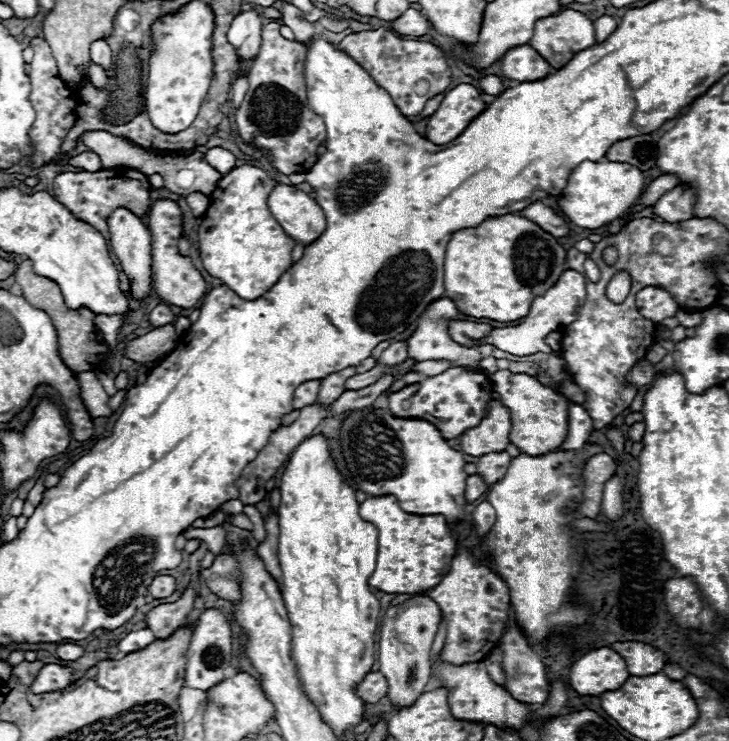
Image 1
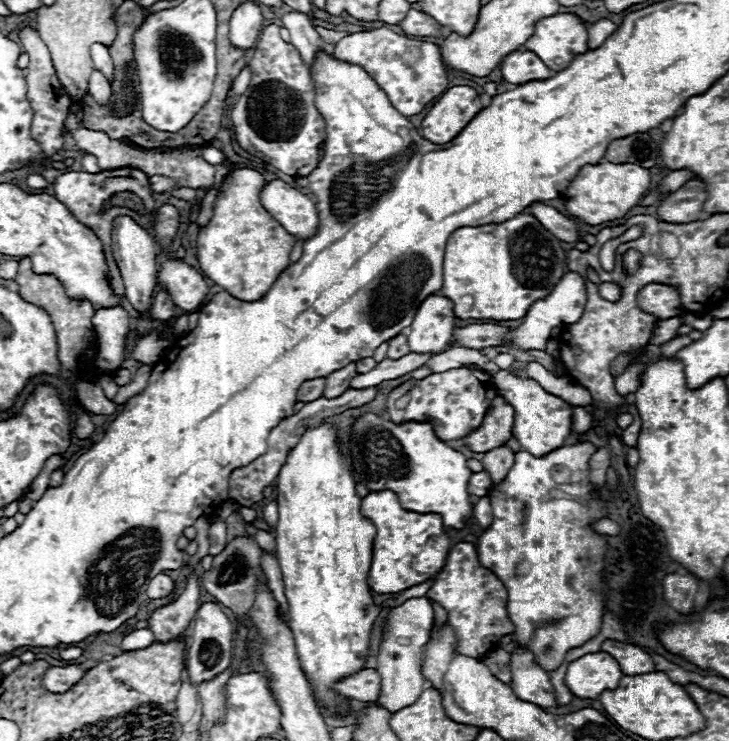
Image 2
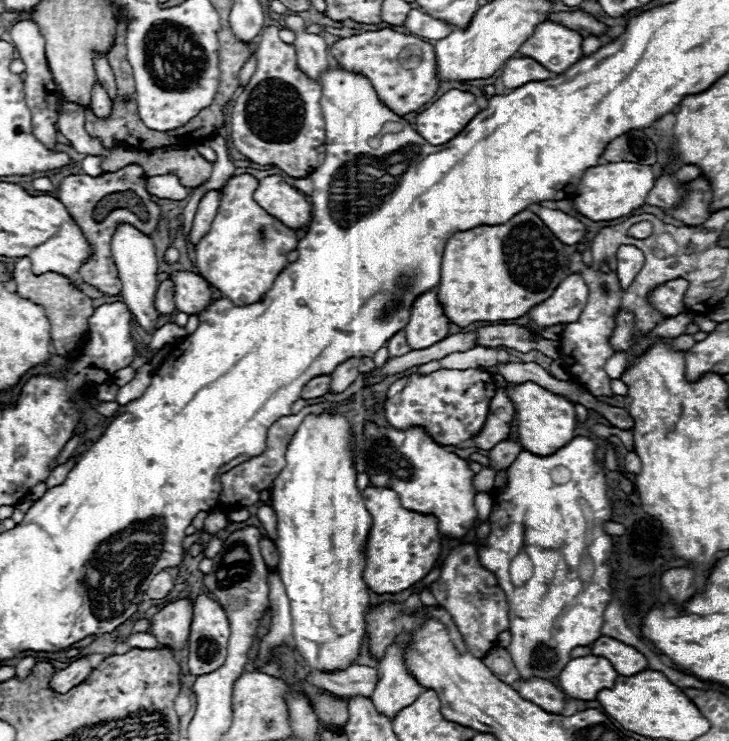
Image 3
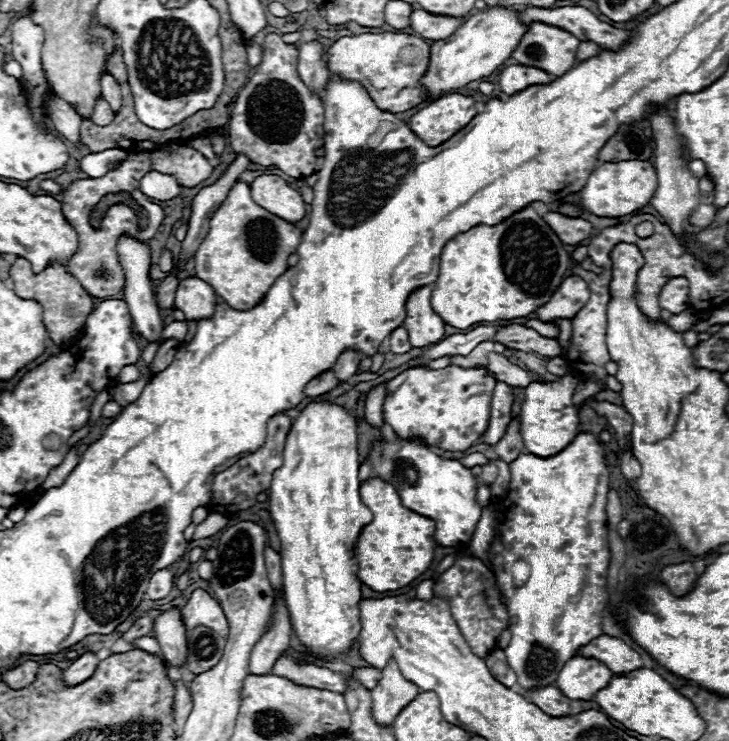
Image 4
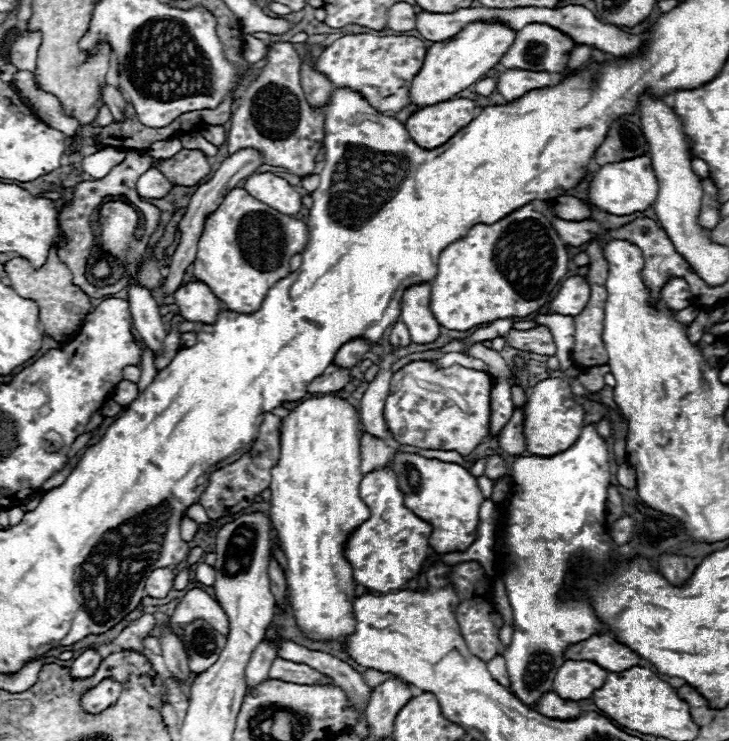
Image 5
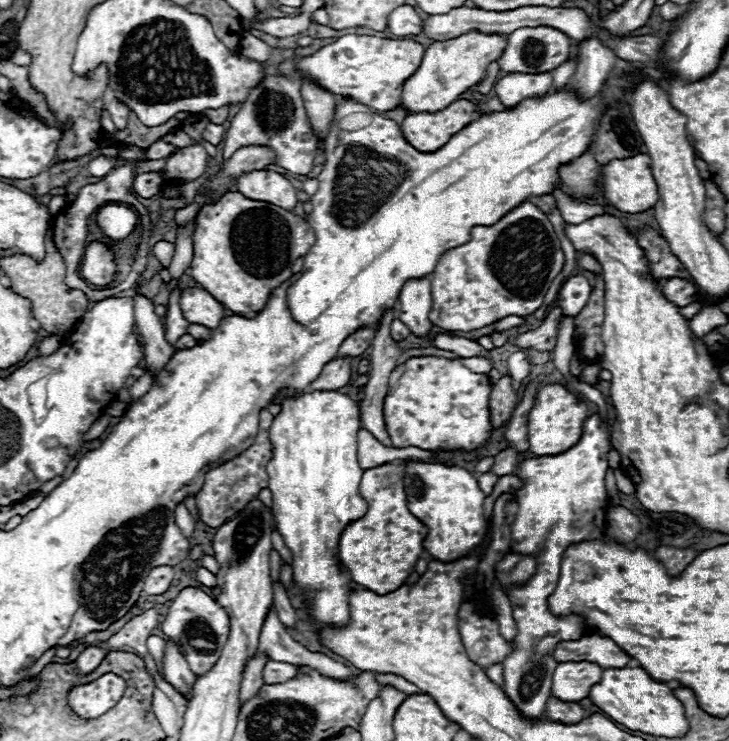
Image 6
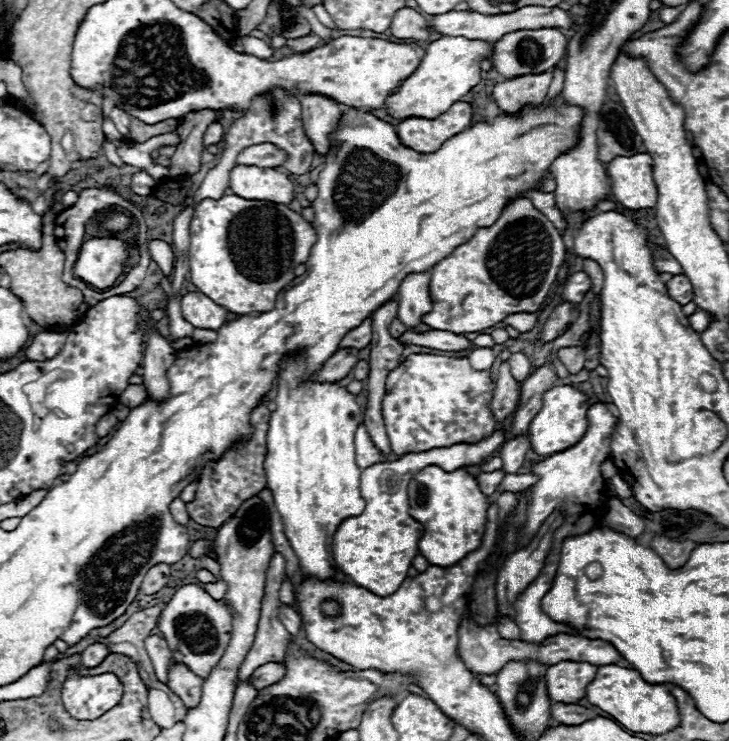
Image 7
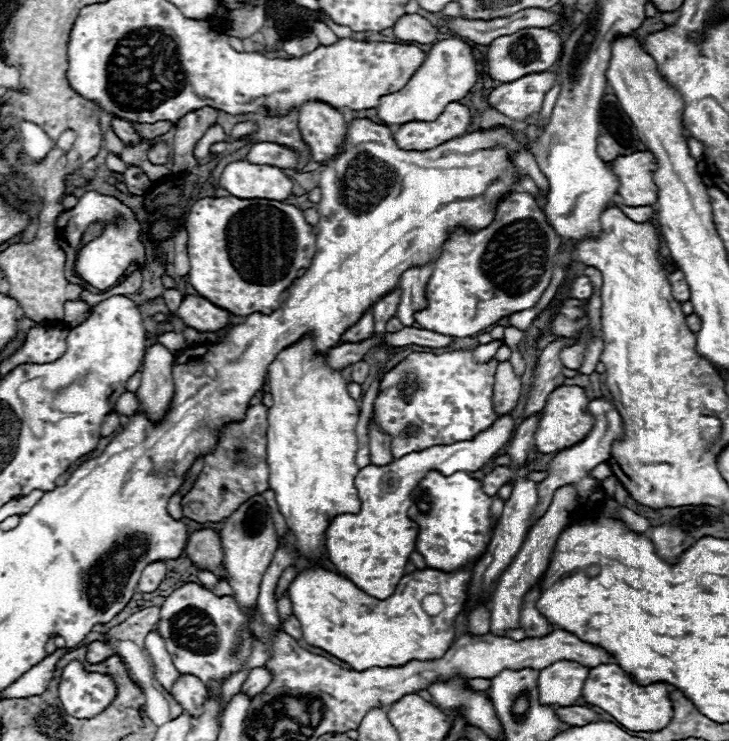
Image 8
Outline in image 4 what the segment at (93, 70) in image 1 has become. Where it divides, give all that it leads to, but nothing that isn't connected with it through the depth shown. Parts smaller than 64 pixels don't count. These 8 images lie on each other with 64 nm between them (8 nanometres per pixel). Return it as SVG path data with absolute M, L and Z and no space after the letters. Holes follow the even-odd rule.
M98 96L98 100L96 100L94 112L92 112L92 120L96 124L110 124L114 120L114 112L112 112L110 104L102 96Z

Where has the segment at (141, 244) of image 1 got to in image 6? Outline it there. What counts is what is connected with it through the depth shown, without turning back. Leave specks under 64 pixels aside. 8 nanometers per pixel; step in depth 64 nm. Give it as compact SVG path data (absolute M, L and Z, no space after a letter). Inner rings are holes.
M134 294L132 300L134 300L134 324L144 344L144 362L156 376L160 368L168 364L168 360L176 350L164 338L164 326L154 312L152 300L148 300L142 294Z

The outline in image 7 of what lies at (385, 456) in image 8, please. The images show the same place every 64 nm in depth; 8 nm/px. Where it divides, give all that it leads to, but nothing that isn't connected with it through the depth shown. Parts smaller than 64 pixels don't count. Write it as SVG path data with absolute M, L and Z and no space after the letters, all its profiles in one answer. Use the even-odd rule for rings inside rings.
M390 300L388 304L384 304L382 308L378 308L372 316L372 330L374 330L374 338L370 342L370 374L368 374L368 386L366 386L366 404L364 404L364 424L372 436L372 442L376 444L376 448L384 454L390 454L390 440L388 440L388 434L386 434L386 428L384 428L384 420L382 420L382 398L386 394L386 378L390 374L390 370L394 370L398 364L400 364L400 356L402 356L402 350L404 346L390 336L388 332L388 326L390 322L396 318L398 314L398 302L396 300Z

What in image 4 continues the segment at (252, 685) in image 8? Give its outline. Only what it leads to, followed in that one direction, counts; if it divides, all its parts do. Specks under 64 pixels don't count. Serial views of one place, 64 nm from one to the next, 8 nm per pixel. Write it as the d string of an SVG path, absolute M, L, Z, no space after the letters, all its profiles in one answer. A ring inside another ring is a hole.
M280 658L274 664L274 674L284 676L296 684L302 686L312 686L312 688L320 688L320 690L330 690L330 692L346 692L346 678L340 672L332 672L328 668L320 668L314 664L304 664L304 666L296 666L292 660L288 658Z

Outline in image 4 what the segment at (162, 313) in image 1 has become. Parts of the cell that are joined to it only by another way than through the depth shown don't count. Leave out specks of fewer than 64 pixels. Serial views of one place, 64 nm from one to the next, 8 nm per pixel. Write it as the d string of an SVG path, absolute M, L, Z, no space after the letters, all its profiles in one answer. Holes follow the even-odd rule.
M176 274L164 278L158 286L156 286L156 302L160 310L172 310L174 308L174 292L178 288L178 278Z

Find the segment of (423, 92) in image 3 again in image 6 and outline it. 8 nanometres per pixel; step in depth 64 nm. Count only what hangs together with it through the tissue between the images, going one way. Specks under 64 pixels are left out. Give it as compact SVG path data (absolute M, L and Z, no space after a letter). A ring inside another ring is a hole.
M346 34L336 42L320 48L314 56L294 58L294 62L282 62L278 70L282 74L288 74L292 72L292 68L298 68L304 76L320 80L320 84L324 84L324 88L328 88L332 94L348 96L362 104L368 104L376 112L386 112L400 106L402 86L418 70L424 58L424 50L426 48L416 40L392 40Z

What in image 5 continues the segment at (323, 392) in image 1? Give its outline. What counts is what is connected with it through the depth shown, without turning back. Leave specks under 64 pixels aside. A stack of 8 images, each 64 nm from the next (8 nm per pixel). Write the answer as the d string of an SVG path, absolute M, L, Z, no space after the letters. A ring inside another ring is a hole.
M352 340L340 348L340 352L334 358L334 364L346 370L352 370L356 364L364 360L364 354L368 352L368 342L366 340Z

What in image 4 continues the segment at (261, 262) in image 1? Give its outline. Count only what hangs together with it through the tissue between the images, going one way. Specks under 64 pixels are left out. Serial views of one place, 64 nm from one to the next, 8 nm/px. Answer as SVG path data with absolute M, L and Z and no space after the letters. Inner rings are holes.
M234 182L226 200L210 220L210 232L194 254L196 276L208 282L224 302L236 310L254 308L274 280L288 270L288 256L296 252L302 230L268 210L260 208L250 196L248 182Z

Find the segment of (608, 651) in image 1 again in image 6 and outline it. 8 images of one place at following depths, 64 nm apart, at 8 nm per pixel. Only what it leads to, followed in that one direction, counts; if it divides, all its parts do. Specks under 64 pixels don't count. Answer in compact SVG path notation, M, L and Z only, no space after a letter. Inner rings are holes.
M560 662L552 676L552 694L558 700L588 698L590 688L600 682L602 668L592 662Z

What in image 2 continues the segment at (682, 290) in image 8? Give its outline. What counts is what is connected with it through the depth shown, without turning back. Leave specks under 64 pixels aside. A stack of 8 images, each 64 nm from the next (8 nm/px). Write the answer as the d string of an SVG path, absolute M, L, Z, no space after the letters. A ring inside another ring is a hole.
M664 284L644 286L638 292L638 306L644 312L660 320L674 318L674 316L680 316L680 312L684 312L680 298L678 298L678 290L672 286L664 286Z

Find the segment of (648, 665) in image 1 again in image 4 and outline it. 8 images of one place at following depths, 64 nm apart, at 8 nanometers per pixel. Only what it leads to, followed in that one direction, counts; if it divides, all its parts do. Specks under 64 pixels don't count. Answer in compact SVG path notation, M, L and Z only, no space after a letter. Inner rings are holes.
M606 634L582 646L580 656L596 656L596 660L604 660L604 664L608 664L616 674L628 674L644 666L642 656L636 650L632 650L624 640Z

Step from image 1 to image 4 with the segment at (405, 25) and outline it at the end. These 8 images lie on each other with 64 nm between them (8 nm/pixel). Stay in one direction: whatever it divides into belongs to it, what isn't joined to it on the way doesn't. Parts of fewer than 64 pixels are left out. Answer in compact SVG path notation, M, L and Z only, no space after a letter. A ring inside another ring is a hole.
M414 10L410 16L410 26L416 30L424 40L444 40L456 28L460 28L462 20L460 18L450 18L450 16L434 16L424 10Z

